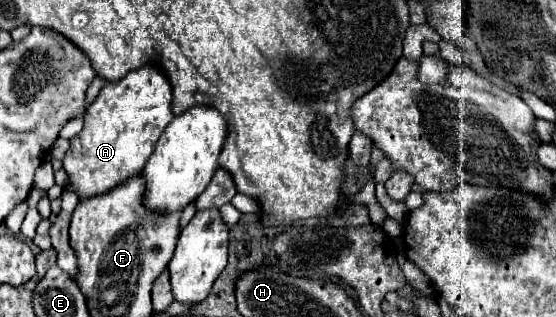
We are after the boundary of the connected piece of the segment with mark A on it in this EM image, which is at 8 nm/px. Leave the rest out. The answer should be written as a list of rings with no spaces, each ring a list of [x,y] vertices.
[[[153,63],[127,73],[127,77],[123,77],[117,83],[107,83],[101,89],[99,97],[93,101],[93,105],[89,105],[89,109],[87,109],[83,131],[69,141],[71,147],[63,159],[63,169],[69,177],[69,189],[75,191],[79,195],[79,199],[89,199],[95,195],[109,193],[111,189],[119,187],[127,179],[141,175],[149,155],[155,149],[159,135],[171,121],[173,121],[171,85],[169,85],[167,77],[163,75],[163,71],[157,69]]]

